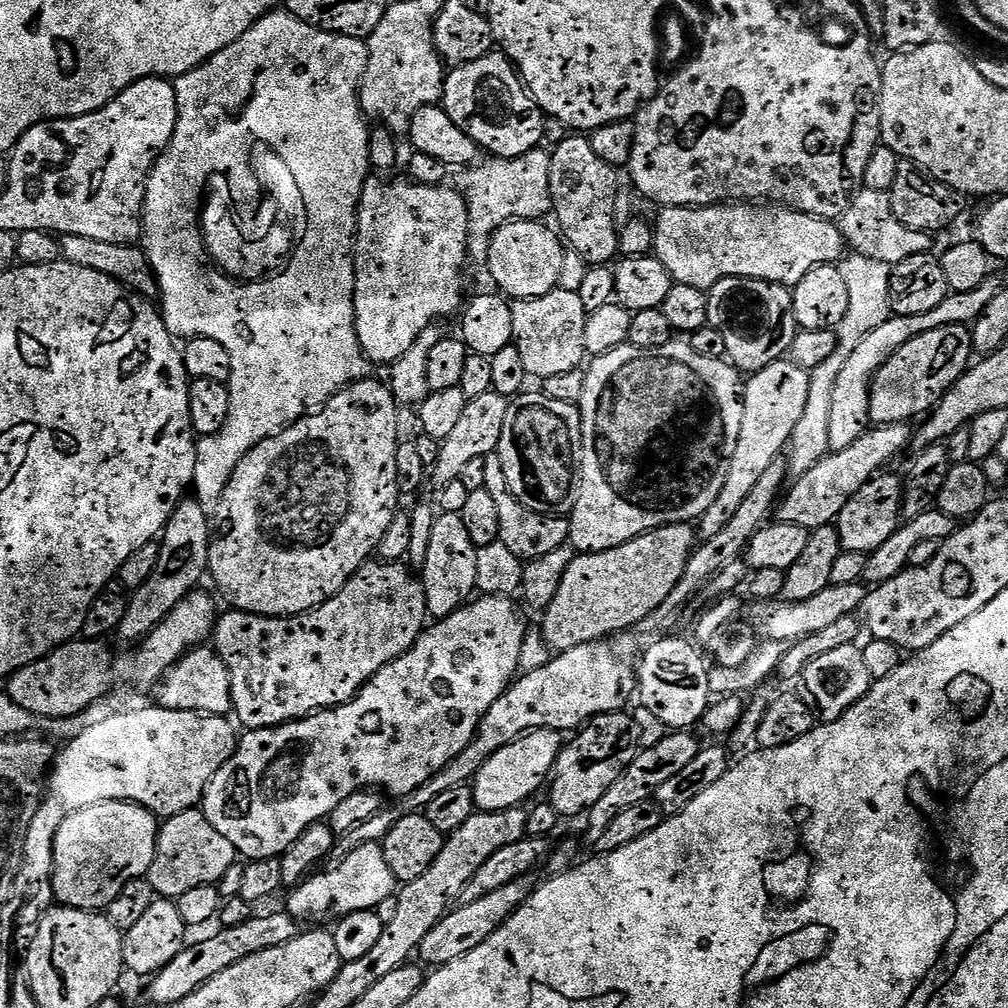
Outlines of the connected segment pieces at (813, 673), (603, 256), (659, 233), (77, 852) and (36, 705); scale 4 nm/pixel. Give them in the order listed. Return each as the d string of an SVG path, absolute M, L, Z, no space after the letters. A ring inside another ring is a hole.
M847 644L814 658L814 662L810 662L806 670L802 670L798 681L798 694L802 702L810 706L818 722L829 724L842 718L842 714L846 714L850 706L857 704L870 691L873 683L870 670L866 670L863 651L856 644Z
M569 134L560 145L551 149L551 215L556 216L555 227L563 243L580 255L588 266L611 265L620 251L620 233L614 224L614 200L618 191L616 176L617 169L594 154L594 146L590 146L587 135Z
M727 204L713 205L706 208L682 208L665 207L661 209L658 220L654 222L655 242L653 244L654 254L658 260L663 262L668 273L671 274L675 283L694 286L695 289L708 291L724 277L754 277L756 280L766 280L772 283L782 284L784 287L793 288L813 269L814 266L822 264L837 263L845 253L846 243L844 237L837 226L830 220L824 220L817 216L802 214L798 211L790 211L782 207L761 206L758 204Z
M111 800L95 804L89 808L77 808L69 811L64 817L62 826L58 830L58 838L54 838L54 870L52 871L52 895L57 905L66 908L86 908L89 910L104 910L112 904L122 888L132 879L147 877L150 866L154 862L156 853L156 839L160 837L160 824L156 813L144 807L143 804L129 804L126 800Z
M77 638L55 648L38 662L18 670L6 684L6 691L22 710L41 718L77 716L94 702L103 700L116 684L116 660L100 640Z

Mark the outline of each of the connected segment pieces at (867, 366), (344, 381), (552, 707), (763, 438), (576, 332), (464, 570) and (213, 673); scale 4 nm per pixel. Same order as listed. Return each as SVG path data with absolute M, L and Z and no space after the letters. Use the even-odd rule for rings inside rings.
M990 278L982 282L982 286L977 286L975 290L965 292L949 292L947 298L938 302L934 310L926 310L926 314L917 316L889 316L882 326L874 330L863 333L860 336L858 346L854 346L854 354L846 356L846 366L838 374L838 379L834 382L834 390L830 390L830 423L828 423L828 433L830 434L829 449L834 452L846 450L846 446L854 446L858 438L862 438L865 432L869 431L870 421L870 386L872 379L878 369L889 360L906 342L918 338L918 334L926 334L930 330L938 330L942 326L951 324L962 324L971 326L976 319L990 306L990 298L998 294L1001 288L1001 281Z
M273 10L273 11L271 11L271 12L267 12L267 14L265 14L265 15L264 15L264 16L263 16L263 17L262 17L262 19L260 19L260 20L259 20L259 21L258 21L258 22L254 22L254 26L250 26L250 30L246 30L246 34L242 34L242 38L238 38L238 42L230 42L230 46L226 46L226 50L218 50L218 54L214 54L214 55L213 55L213 56L211 56L211 57L210 57L210 58L209 58L209 59L208 59L208 60L207 60L207 61L206 61L206 62L202 62L202 63L201 63L201 64L200 64L200 65L198 65L198 66L197 66L197 68L195 68L195 69L194 69L194 70L190 70L190 71L189 71L189 72L187 72L187 73L186 73L186 74L182 74L182 75L181 75L181 76L178 76L178 77L175 77L175 80L174 80L174 83L175 83L175 86L176 86L176 97L177 97L177 98L178 98L178 122L177 122L177 123L176 123L176 125L175 125L175 126L174 126L174 134L173 134L173 135L172 135L172 141L171 141L171 142L169 142L169 144L168 144L168 145L167 145L167 146L166 146L166 150L165 150L165 151L164 151L164 153L162 153L162 154L161 154L161 156L159 156L159 157L158 157L158 159L157 159L157 160L156 160L156 165L154 165L154 166L153 166L153 167L152 167L152 172L151 172L151 174L149 174L149 176L148 176L148 185L147 185L147 186L146 186L146 194L145 194L145 195L144 195L144 214L143 214L143 217L142 217L142 247L143 247L143 250L144 250L144 253L146 253L146 254L147 254L147 255L148 255L148 261L149 261L149 262L150 262L150 266L151 266L151 267L152 267L152 269L153 269L153 270L154 270L154 274L155 274L155 275L156 275L156 281L157 281L157 282L158 282L158 286L159 286L159 287L160 287L160 295L159 295L159 297L158 297L158 308L159 308L159 311L160 311L160 312L161 312L161 313L162 313L162 315L163 315L163 317L164 317L164 325L165 325L165 326L166 326L166 327L167 327L167 328L168 328L168 333L169 333L169 334L171 334L171 335L172 335L172 336L173 336L173 337L174 337L174 338L180 338L180 336L184 336L184 337L183 337L183 338L191 338L191 337L194 337L194 336L201 336L201 337L202 337L202 338L214 338L214 342L222 342L222 347L223 347L223 348L225 348L225 350L227 350L227 351L228 351L228 352L229 352L229 354L230 354L230 370L231 370L231 371L232 371L232 373L231 373L231 374L230 374L230 378L229 378L229 379L228 379L228 383L227 383L227 386L228 386L228 393L229 393L229 394L230 394L230 418L226 418L226 426L222 426L222 430L221 430L221 431L220 431L220 432L219 432L219 433L218 433L218 434L210 434L210 435L209 435L209 436L202 436L202 437L199 437L199 439L197 439L197 442L196 442L196 461L195 461L195 462L194 462L194 478L193 478L193 479L192 479L192 486L191 486L191 491L192 491L192 492L193 492L193 493L194 493L194 499L195 499L195 500L196 500L196 501L198 501L198 502L199 502L199 503L200 503L200 504L201 504L201 505L202 505L202 507L204 507L204 508L207 508L207 509L209 509L209 510L215 510L215 509L216 509L216 507L217 507L217 506L218 506L218 502L219 502L219 501L220 501L220 499L221 499L221 498L222 498L222 494L223 494L223 493L224 493L224 491L225 491L225 490L226 490L226 486L227 486L227 485L228 485L228 483L229 483L229 482L230 482L230 478L231 478L231 477L232 477L232 475L233 475L233 474L234 474L234 470L238 470L238 462L242 462L242 458L246 458L246 454L250 454L250 450L254 450L254 446L258 446L258 442L262 442L262 441L263 441L263 440L265 440L265 439L266 439L266 438L270 438L270 437L271 437L271 436L276 436L276 435L278 435L278 434L279 434L279 433L280 433L280 431L282 431L282 429L284 429L284 428L288 428L288 427L290 427L290 426L291 426L291 425L292 425L292 424L293 424L293 423L294 423L294 421L296 421L296 420L300 420L300 419L302 419L302 417L303 417L303 416L307 416L307 415L309 415L309 414L311 414L311 413L313 413L313 412L315 412L315 411L317 411L317 410L319 410L319 409L321 409L321 408L323 408L323 407L324 407L324 405L325 405L325 404L327 404L327 403L328 403L328 400L329 400L329 398L330 398L330 397L332 397L332 396L333 396L333 395L334 395L334 394L338 394L338 393L339 393L339 392L341 392L341 390L343 390L343 389L344 389L344 388L346 388L346 387L348 387L348 385L350 385L350 384L355 384L355 383L356 383L356 381L358 381L358 380L362 380L362 379L365 379L365 377L367 377L367 376L368 376L368 375L369 375L369 372L368 372L368 368L369 368L369 369L370 369L370 361L369 361L369 359L368 359L368 357L367 357L367 356L365 356L365 355L364 355L364 352L363 352L363 350L361 350L361 348L360 348L360 343L359 343L359 342L358 342L358 334L357 334L357 333L356 333L356 307L355 307L355 306L354 306L354 298L355 298L355 297L356 297L356 261L355 261L355 259L354 259L354 241L355 241L355 239L356 239L356 213L357 213L357 212L359 212L359 211L360 211L360 195L361 195L361 194L362 194L362 190L363 190L363 189L364 189L364 183L365 183L365 182L367 182L367 180L369 180L369 179L370 179L370 165L369 165L369 162L368 162L368 133L369 133L369 131L370 131L370 128L369 128L369 125L368 125L368 124L367 124L367 123L366 123L366 117L365 117L365 115L364 115L364 113L363 113L363 112L361 112L361 110L360 110L360 83L361 83L361 82L362 82L362 78L363 78L363 77L364 77L364 71L366 71L366 70L367 70L367 69L368 69L368 46L367 46L367 43L365 43L365 41L362 41L362 40L359 40L359 39L358 39L358 38L350 38L350 37L349 37L349 36L339 36L339 35L338 35L338 34L334 34L334 33L333 33L333 32L323 32L323 31L322 31L322 29L320 29L320 28L315 28L315 27L314 27L314 26L310 26L310 25L309 25L309 24L307 24L307 23L306 23L306 22L302 22L302 21L301 21L301 20L300 20L300 19L299 19L299 18L298 18L298 17L297 17L297 16L291 16L291 15L290 15L290 13L288 13L288 12L287 12L287 11L286 11L286 10ZM254 143L260 143L260 144L264 144L264 143L265 143L265 144L267 144L267 145L276 145L276 147L281 147L281 149L282 149L282 154L284 154L284 155L285 155L285 159L287 159L287 160L288 160L288 164L289 164L289 168L290 168L290 169L291 169L291 171L292 171L292 172L293 172L293 173L294 173L294 177L296 177L296 180L301 180L301 182L302 182L302 187L303 187L303 188L304 188L304 191L305 191L305 193L306 193L306 194L307 194L307 197L308 197L308 198L310 198L310 200L311 200L311 202L310 202L310 208L311 208L311 210L312 210L312 212L313 212L313 217L312 217L312 220L311 220L311 223L310 223L310 227L309 227L309 240L308 240L308 241L305 241L305 248L300 248L300 256L296 256L296 264L292 264L292 268L288 268L288 272L284 272L284 276L280 276L280 280L272 280L272 284L259 284L259 286L257 286L257 287L256 287L256 288L232 288L232 284L228 284L228 280L220 280L220 276L216 276L216 272L212 272L212 267L208 267L208 263L207 263L207 262L206 262L206 261L204 261L204 260L203 260L203 252L200 252L200 236L196 236L196 211L195 211L195 210L193 210L193 208L194 208L194 207L195 207L195 205L196 205L196 201L198 201L198 198L202 198L202 189L201 189L201 188L199 188L199 187L198 187L198 185L199 185L199 184L204 184L204 176L206 176L206 177L209 177L209 173L210 173L210 172L212 172L212 171L213 171L213 170L222 170L222 169L224 169L224 168L226 168L226 167L229 167L229 164L230 164L230 163L231 163L231 162L232 162L232 161L235 161L235 160L236 160L236 159L237 159L237 158L238 158L238 157L240 157L240 156L242 156L242 155L243 155L243 152L244 152L244 151L245 151L245 150L247 150L247 149L249 149L249 147L250 147L250 146L252 146L252 145L254 145Z
M597 642L574 646L570 650L553 655L551 662L542 670L523 673L513 680L502 694L502 698L498 698L498 702L494 702L494 706L486 710L476 731L476 737L472 739L470 746L466 746L466 750L462 750L462 754L458 754L458 758L454 758L454 762L450 762L438 774L434 774L434 778L418 786L418 790L408 796L399 797L393 803L396 804L393 808L385 807L362 826L350 830L348 836L339 837L336 847L332 850L331 859L339 862L345 860L354 850L358 850L358 846L383 842L388 831L403 816L410 816L427 808L433 798L438 798L438 794L450 790L450 786L475 781L481 766L491 756L498 754L502 746L514 742L520 736L538 728L549 728L561 734L568 734L603 712L627 709L628 699L631 696L633 699L638 688L638 672L633 665L631 668L626 661L619 660L616 657L617 649L612 649L608 644L611 643Z
M790 358L776 360L747 377L742 388L744 413L738 446L734 446L734 458L730 458L730 470L726 470L722 494L718 494L710 510L706 510L698 521L701 541L714 538L714 534L722 534L723 528L734 518L734 514L738 514L742 502L746 502L750 490L754 490L754 485L762 478L770 462L781 459L794 434L794 426L798 426L806 410L806 398L810 398L809 369L799 368Z
M557 286L554 291L538 298L511 301L514 318L512 344L518 350L529 377L536 379L537 376L537 381L543 382L554 374L566 374L585 363L584 342L590 308L584 305L582 297L580 292Z
M455 512L437 515L434 530L430 530L430 550L422 569L422 583L426 594L429 617L444 620L473 599L477 591L477 546L470 542L462 518Z
M201 646L192 649L155 685L155 703L166 710L199 712L201 716L227 717L232 712L230 670L216 652L215 647Z

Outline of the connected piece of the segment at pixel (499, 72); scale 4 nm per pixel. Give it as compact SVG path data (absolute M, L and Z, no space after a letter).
M494 50L486 58L478 58L478 62L466 62L466 66L458 66L451 69L445 75L444 78L444 98L442 101L442 107L445 114L450 118L450 122L454 122L454 126L458 126L458 130L462 130L465 134L473 140L477 146L477 149L483 150L484 148L493 157L502 160L518 160L520 157L525 156L530 150L541 147L543 136L543 122L546 117L546 113L536 105L536 99L532 96L532 93L528 91L523 80L520 79L515 64L504 55L503 51Z

